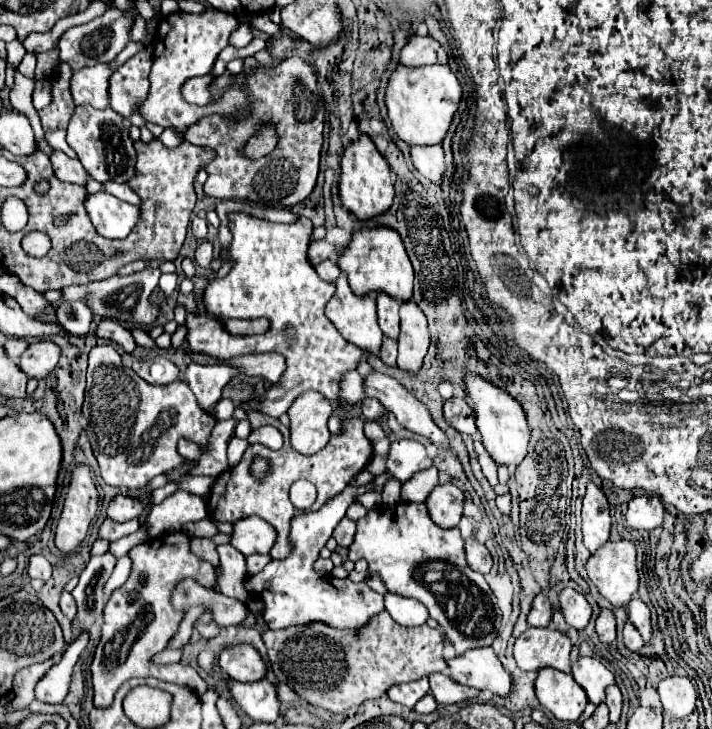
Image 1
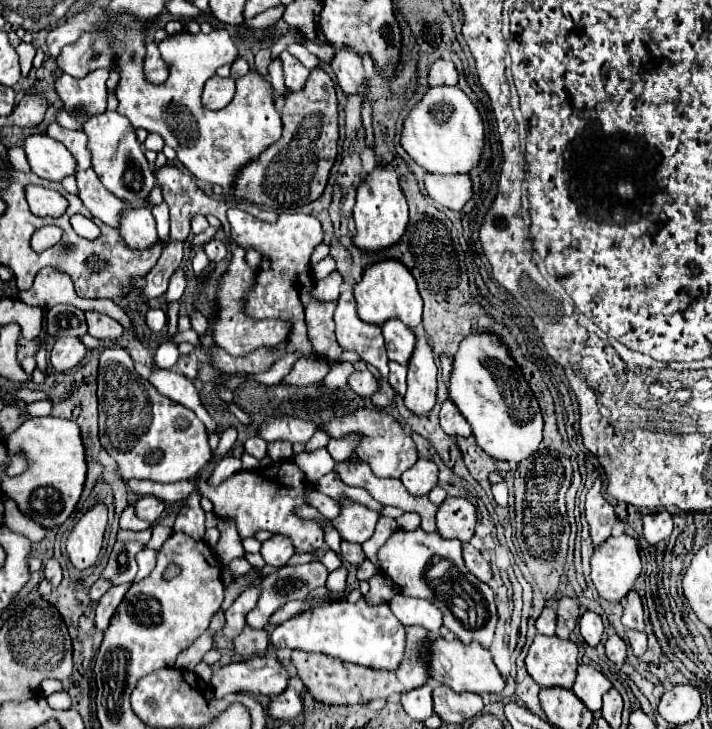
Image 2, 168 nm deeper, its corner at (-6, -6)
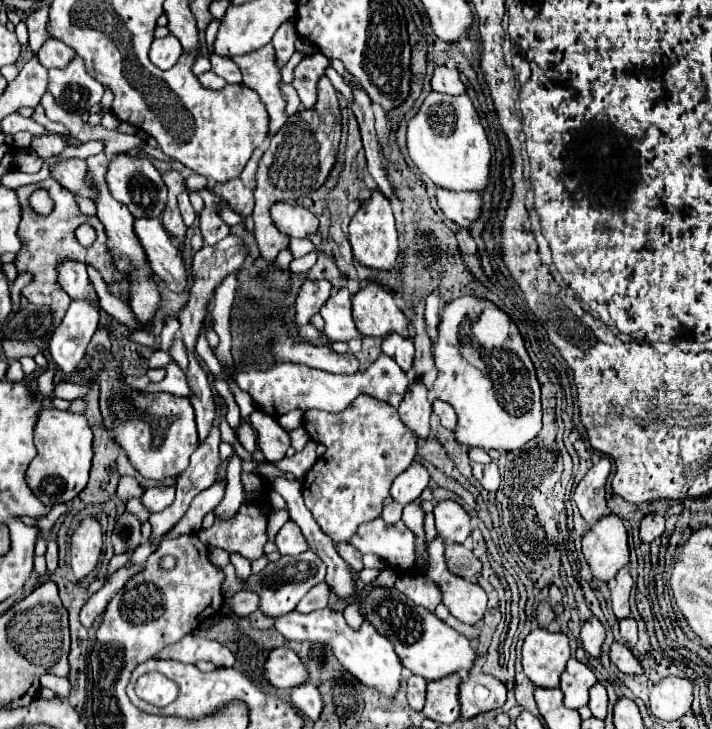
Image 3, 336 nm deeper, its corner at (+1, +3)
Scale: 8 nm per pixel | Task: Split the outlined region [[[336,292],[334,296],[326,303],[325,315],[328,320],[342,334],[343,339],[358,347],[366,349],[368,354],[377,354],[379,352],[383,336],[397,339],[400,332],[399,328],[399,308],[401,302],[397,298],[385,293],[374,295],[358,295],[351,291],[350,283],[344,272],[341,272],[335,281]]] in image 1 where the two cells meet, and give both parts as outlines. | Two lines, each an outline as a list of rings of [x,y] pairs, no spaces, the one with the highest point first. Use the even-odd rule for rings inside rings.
[[[341,272],[338,279],[336,279],[335,285],[336,292],[326,303],[326,317],[342,334],[343,339],[349,340],[355,346],[363,347],[368,354],[377,354],[382,343],[383,332],[377,322],[377,302],[374,293],[355,294],[354,291],[351,291],[350,283],[344,272]]]
[[[385,293],[375,295],[375,301],[377,302],[377,322],[383,336],[397,339],[400,332],[399,308],[401,302]]]

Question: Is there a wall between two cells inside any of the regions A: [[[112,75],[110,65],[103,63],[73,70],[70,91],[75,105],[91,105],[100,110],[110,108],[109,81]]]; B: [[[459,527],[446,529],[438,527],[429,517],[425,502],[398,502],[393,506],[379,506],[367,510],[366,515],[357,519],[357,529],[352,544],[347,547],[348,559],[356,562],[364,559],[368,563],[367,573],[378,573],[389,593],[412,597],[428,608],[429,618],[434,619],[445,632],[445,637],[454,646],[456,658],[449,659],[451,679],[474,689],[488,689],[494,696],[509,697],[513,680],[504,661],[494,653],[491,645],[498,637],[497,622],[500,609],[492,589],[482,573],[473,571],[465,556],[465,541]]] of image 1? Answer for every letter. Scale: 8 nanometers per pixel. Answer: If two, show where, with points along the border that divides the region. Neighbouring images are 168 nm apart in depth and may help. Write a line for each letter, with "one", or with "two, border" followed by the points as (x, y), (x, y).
A: one
B: two, border (490, 646), (469, 648), (457, 656)

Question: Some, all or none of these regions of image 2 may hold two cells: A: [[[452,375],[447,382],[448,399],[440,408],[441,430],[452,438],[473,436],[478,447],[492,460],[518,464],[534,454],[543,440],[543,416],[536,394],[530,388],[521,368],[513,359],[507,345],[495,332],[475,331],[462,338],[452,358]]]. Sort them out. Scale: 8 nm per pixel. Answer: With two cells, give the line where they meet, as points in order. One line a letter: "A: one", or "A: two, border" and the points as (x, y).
A: two, border (449, 397), (449, 400), (467, 422), (472, 435)

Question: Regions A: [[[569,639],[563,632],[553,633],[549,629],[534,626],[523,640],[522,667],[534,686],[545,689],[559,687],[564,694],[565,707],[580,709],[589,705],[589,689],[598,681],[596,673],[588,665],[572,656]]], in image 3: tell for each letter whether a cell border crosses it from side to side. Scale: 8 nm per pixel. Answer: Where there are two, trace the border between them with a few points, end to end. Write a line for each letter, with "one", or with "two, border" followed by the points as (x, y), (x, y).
A: two, border (571, 655), (560, 674), (559, 686)

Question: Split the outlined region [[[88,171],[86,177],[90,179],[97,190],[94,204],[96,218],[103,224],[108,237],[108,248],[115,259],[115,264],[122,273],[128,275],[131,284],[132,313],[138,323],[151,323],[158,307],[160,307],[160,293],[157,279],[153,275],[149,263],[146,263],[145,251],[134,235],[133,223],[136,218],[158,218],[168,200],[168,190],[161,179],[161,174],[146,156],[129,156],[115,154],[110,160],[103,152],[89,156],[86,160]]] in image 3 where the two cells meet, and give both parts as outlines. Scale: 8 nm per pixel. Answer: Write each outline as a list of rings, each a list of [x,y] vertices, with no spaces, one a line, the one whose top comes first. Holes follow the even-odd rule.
[[[103,152],[89,156],[86,160],[88,171],[86,177],[90,179],[97,190],[94,204],[96,207],[96,218],[103,224],[108,237],[108,248],[115,259],[115,264],[122,273],[128,275],[128,283],[131,284],[131,307],[132,313],[138,323],[151,323],[158,307],[160,307],[160,293],[157,286],[157,279],[153,275],[149,263],[146,263],[145,251],[142,251],[141,243],[134,235],[133,223],[136,218],[125,207],[125,204],[118,202],[111,196],[105,181],[106,168],[109,159]]]
[[[115,154],[107,165],[105,181],[111,196],[118,202],[125,204],[125,207],[131,212],[134,218],[158,218],[165,207],[168,200],[168,190],[161,179],[161,174],[151,163],[151,158],[146,156],[129,156],[123,154]]]

